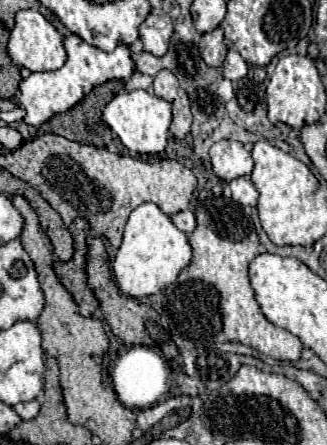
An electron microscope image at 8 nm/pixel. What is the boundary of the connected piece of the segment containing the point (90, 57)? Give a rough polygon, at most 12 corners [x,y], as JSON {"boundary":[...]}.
{"boundary":[[65,38],[67,62],[21,82],[23,122],[39,128],[95,86],[135,72],[129,48]]}

